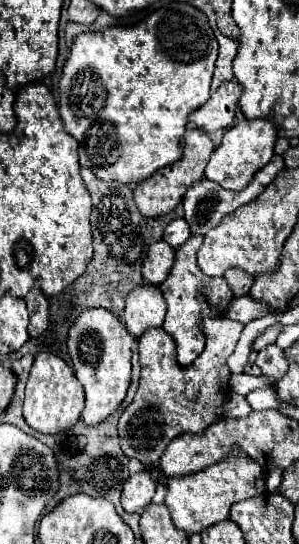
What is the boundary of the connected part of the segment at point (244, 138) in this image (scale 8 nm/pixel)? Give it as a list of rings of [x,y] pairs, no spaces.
[[[245,119],[239,125],[235,125],[233,129],[227,129],[227,133],[223,135],[221,145],[213,151],[207,167],[205,167],[205,177],[217,185],[221,185],[223,189],[233,189],[233,191],[241,191],[247,187],[247,183],[253,179],[253,175],[269,163],[269,159],[273,157],[273,147],[277,141],[277,129],[273,127],[273,123],[269,119]]]

